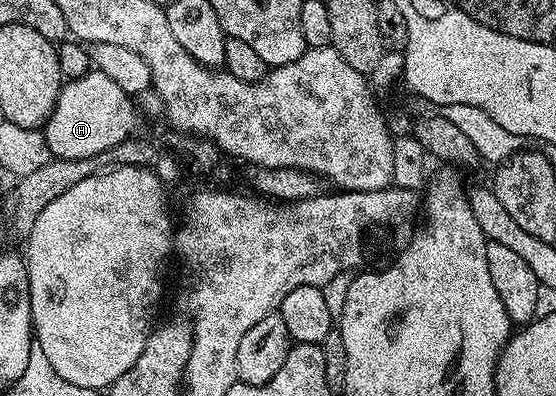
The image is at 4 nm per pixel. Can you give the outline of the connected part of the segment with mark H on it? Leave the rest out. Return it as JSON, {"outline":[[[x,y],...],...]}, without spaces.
{"outline":[[[90,70],[82,77],[68,79],[62,85],[43,133],[54,157],[89,159],[132,137],[138,131],[139,120],[134,99],[123,92],[111,77]]]}

